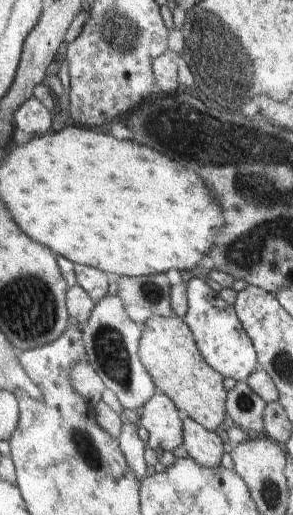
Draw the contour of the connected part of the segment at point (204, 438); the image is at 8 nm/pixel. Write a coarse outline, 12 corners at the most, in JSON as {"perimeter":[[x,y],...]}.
{"perimeter":[[187,415],[182,432],[188,455],[208,468],[221,465],[223,441]]}

